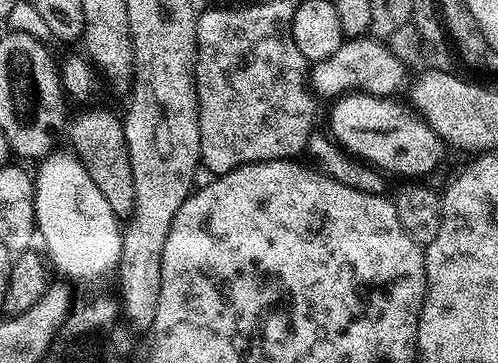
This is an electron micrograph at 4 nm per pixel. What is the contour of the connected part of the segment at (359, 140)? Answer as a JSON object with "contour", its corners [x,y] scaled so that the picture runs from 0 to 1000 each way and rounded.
{"contour":[[[699,251],[665,281],[669,289],[659,311],[659,339],[667,350],[667,372],[687,399],[695,397],[707,416],[723,408],[733,446],[761,468],[775,466],[795,477],[843,477],[871,463],[890,438],[896,391],[851,331],[833,320],[819,322],[795,278],[731,253],[735,251]]]}

